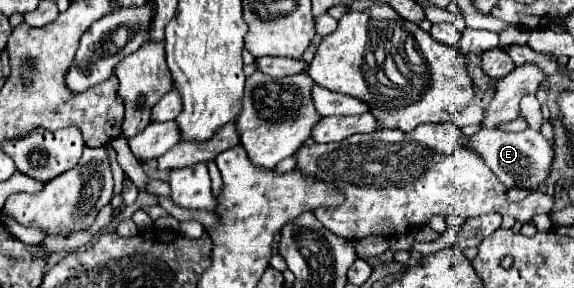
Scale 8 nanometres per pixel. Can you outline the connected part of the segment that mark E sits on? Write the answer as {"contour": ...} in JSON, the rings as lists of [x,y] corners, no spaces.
{"contour":[[[480,129],[476,135],[468,137],[466,145],[482,157],[482,161],[492,169],[492,173],[508,187],[520,187],[526,191],[536,191],[538,185],[548,181],[550,165],[554,161],[554,141],[546,139],[540,131],[524,129],[518,133],[506,133],[498,129]]]}

